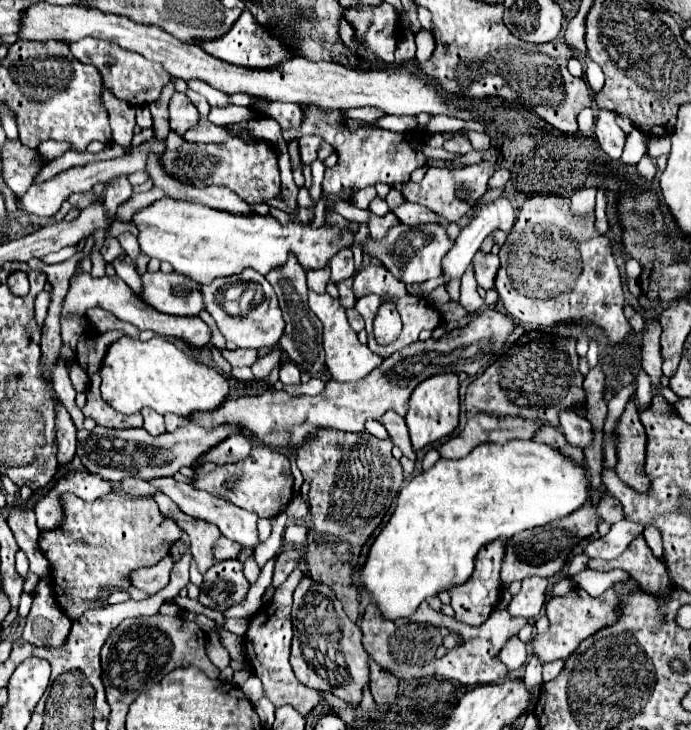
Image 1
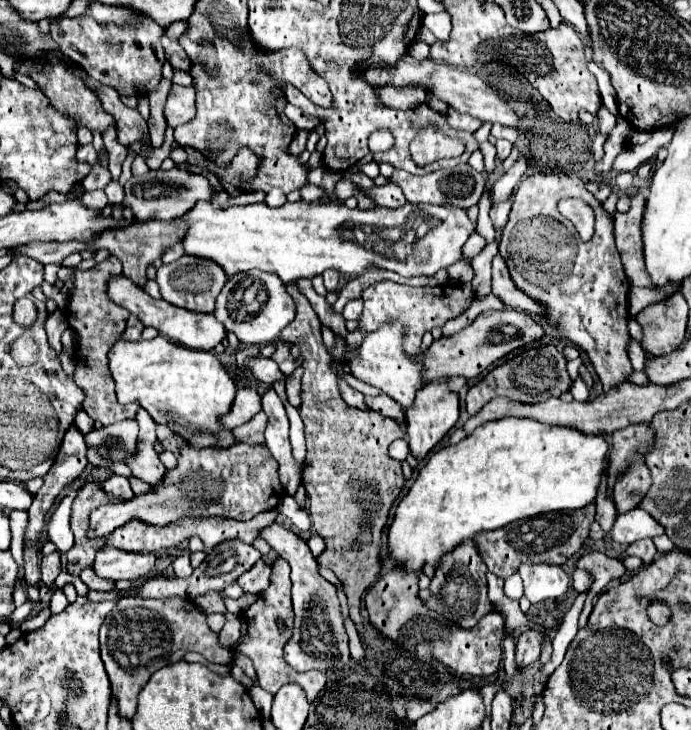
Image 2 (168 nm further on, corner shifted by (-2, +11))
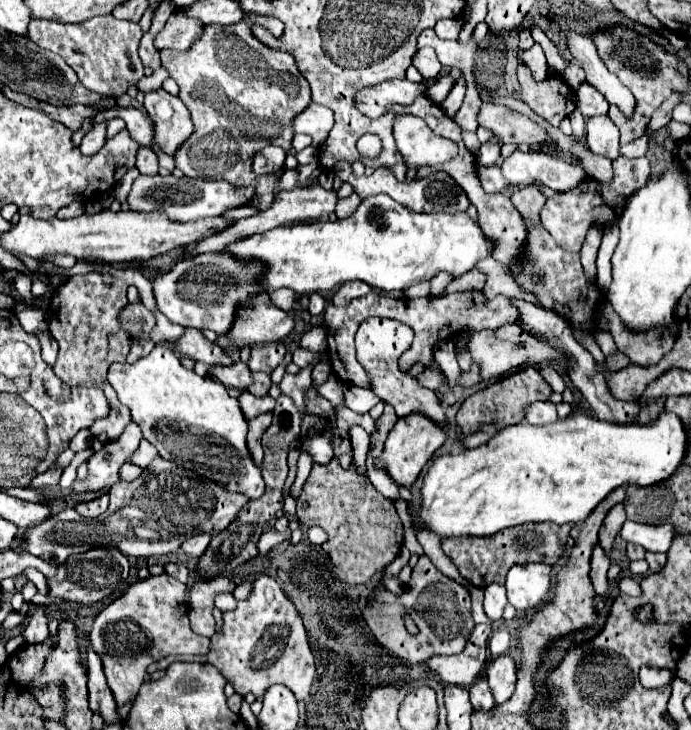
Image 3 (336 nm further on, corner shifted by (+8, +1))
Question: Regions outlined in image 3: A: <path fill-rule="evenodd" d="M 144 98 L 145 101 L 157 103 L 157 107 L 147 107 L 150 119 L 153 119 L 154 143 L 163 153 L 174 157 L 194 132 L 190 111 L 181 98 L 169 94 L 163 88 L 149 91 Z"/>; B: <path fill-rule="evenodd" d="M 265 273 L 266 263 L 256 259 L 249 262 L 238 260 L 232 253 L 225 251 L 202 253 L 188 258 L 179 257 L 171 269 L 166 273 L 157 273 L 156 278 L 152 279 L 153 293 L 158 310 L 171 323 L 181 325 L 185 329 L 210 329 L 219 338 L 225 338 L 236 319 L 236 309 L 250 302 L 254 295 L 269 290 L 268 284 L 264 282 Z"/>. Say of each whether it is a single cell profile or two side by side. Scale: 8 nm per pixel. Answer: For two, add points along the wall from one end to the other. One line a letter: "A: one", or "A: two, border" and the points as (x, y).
A: one
B: one

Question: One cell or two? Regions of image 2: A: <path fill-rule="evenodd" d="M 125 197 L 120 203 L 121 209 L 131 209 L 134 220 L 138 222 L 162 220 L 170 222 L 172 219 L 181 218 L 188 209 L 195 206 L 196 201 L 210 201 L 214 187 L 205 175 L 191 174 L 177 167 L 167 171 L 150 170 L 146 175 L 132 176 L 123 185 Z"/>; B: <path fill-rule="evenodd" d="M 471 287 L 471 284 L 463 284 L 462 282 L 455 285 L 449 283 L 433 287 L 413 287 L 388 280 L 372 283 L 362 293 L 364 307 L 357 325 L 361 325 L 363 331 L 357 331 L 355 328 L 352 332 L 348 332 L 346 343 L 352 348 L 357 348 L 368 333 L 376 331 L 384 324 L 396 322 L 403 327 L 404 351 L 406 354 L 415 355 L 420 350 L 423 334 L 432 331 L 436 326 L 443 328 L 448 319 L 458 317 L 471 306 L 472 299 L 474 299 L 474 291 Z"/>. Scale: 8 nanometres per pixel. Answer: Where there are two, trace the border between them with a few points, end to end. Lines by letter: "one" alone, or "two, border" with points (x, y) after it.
A: one
B: one

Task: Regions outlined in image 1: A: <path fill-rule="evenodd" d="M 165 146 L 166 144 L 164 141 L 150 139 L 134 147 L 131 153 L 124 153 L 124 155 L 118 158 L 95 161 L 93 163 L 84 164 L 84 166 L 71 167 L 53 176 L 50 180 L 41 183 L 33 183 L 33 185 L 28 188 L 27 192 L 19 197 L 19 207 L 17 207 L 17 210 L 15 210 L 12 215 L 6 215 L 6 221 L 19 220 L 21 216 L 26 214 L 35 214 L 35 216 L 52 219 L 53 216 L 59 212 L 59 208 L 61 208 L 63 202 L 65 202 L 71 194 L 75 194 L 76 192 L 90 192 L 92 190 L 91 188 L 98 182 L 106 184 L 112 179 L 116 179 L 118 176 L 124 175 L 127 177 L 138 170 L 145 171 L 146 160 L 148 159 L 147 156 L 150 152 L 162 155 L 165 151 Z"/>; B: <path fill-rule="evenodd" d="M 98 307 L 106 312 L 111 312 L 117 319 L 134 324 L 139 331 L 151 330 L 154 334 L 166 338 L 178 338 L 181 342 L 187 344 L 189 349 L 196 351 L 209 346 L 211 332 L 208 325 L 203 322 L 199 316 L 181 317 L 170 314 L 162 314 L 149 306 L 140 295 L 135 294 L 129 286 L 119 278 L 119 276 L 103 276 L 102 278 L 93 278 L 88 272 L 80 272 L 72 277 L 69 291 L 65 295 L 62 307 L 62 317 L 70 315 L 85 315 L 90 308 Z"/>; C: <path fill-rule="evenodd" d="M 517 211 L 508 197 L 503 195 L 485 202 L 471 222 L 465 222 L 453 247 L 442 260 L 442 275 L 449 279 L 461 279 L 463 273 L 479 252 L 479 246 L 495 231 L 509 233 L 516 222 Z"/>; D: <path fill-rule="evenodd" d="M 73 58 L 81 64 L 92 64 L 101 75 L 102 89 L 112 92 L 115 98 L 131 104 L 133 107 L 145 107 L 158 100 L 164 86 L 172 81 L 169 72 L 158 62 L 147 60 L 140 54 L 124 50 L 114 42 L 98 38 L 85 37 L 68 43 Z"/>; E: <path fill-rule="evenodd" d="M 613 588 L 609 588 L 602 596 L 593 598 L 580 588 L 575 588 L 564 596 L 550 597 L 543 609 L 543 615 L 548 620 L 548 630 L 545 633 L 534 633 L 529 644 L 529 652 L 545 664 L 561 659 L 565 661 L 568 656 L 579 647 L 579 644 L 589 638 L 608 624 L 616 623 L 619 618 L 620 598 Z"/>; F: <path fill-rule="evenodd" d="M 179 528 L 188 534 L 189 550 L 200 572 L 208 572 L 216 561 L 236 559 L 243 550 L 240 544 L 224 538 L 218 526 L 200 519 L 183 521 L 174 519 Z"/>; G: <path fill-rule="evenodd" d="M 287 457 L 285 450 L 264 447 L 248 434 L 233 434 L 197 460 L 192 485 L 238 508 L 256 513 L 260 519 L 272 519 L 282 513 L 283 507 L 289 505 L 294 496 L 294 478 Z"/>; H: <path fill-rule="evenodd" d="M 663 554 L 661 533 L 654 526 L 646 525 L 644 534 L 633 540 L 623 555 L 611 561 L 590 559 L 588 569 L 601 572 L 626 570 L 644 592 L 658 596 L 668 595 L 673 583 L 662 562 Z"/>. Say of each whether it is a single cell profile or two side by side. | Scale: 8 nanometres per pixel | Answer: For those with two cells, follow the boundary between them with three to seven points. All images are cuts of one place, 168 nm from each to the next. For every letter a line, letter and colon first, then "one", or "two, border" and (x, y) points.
A: one
B: one
C: one
D: one
E: one
F: two, border (222, 535), (211, 546), (212, 556), (215, 561)
G: two, border (256, 443), (250, 450), (249, 455), (239, 461), (221, 464), (205, 461), (197, 464)
H: two, border (643, 535), (642, 538), (646, 545), (656, 557), (661, 559)

